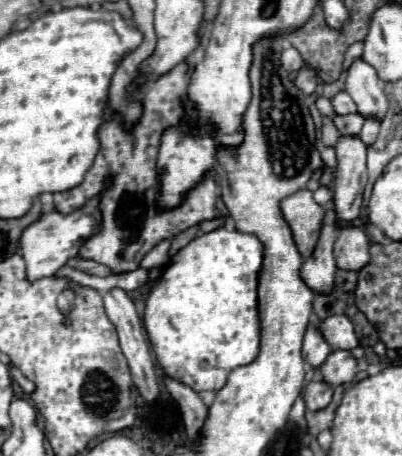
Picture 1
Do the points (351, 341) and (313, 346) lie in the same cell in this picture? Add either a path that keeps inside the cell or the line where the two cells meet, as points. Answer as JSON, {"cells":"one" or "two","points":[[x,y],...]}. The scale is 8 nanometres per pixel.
{"cells":"two","points":[[319,320],[319,328],[321,328],[321,332],[323,332],[325,340],[327,340],[327,342],[333,347],[333,349]]}

